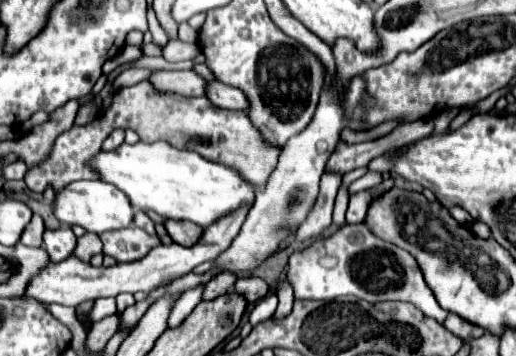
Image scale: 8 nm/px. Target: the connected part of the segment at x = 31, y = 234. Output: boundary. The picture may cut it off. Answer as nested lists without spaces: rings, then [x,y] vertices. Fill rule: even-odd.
[[[34,215],[32,221],[28,223],[28,227],[22,233],[20,243],[28,245],[28,247],[42,247],[42,233],[44,233],[44,223],[40,215]]]

